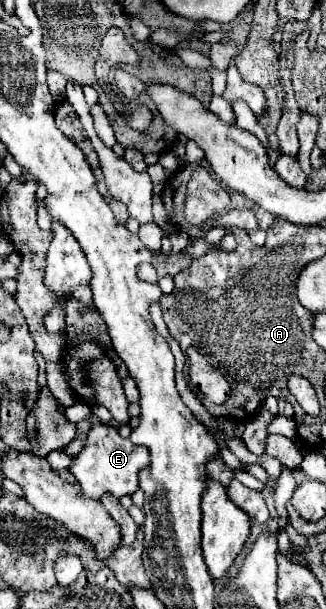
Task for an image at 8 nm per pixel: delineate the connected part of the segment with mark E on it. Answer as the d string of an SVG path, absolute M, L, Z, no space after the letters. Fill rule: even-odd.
M97 422L97 424L91 424L87 438L85 438L85 446L75 456L69 470L77 478L81 492L87 494L87 498L99 500L107 492L113 494L115 498L133 494L139 488L137 474L143 466L147 466L147 448L145 446L133 444L129 438L121 438L115 426Z

